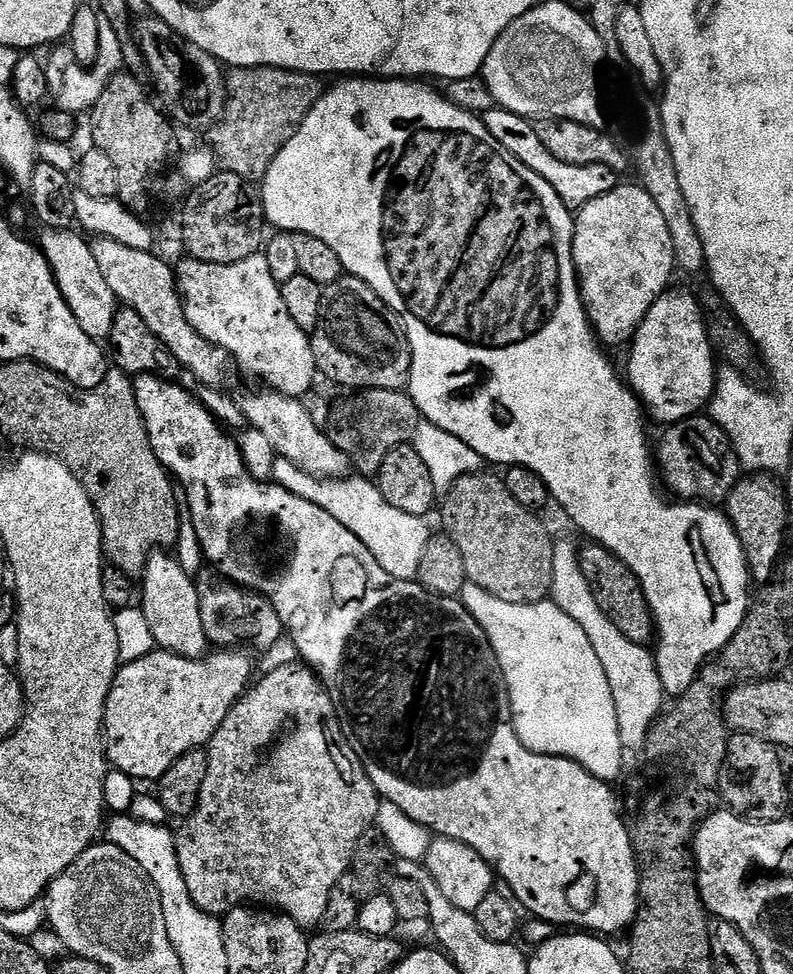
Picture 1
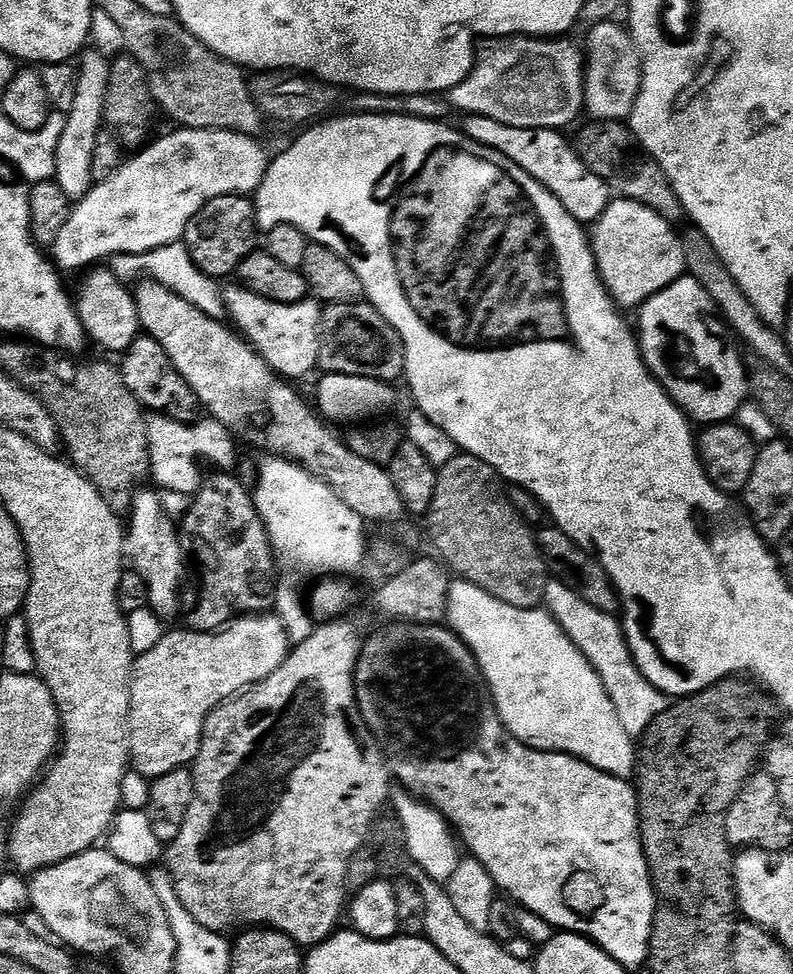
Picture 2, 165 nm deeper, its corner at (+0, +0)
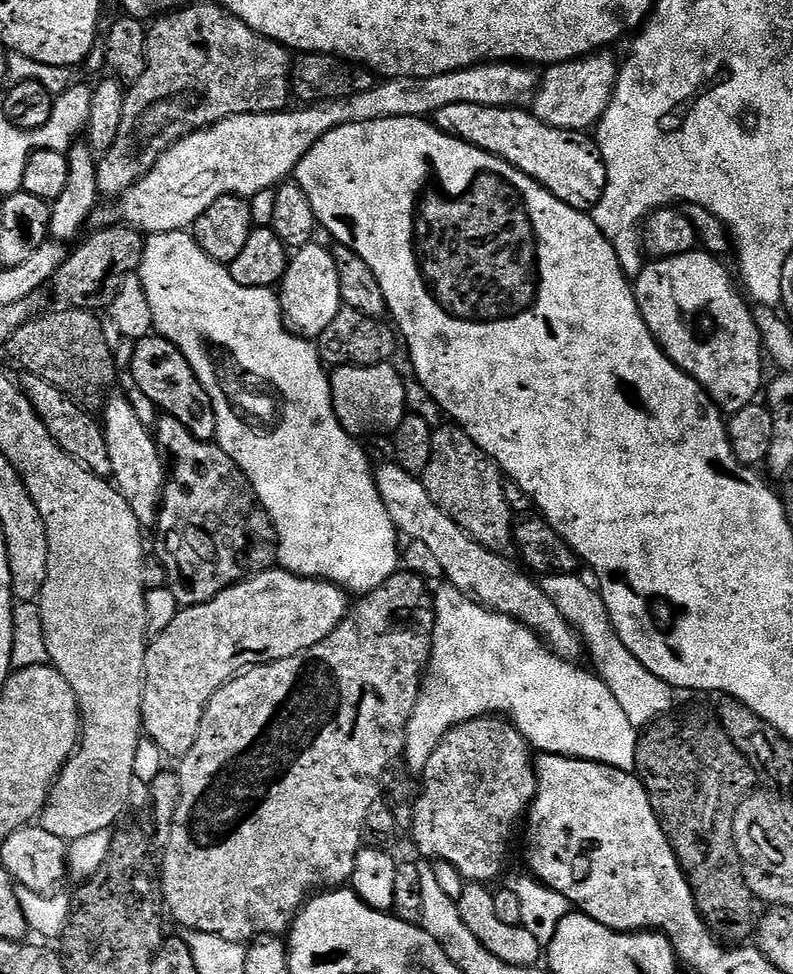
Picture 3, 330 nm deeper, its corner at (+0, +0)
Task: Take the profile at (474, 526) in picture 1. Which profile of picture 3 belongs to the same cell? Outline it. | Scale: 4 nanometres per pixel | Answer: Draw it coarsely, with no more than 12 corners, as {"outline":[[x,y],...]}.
{"outline":[[459,426],[432,433],[426,494],[474,542],[513,547],[506,479]]}

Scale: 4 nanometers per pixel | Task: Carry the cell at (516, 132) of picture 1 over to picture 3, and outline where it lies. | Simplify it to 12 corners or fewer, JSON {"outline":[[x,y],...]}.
{"outline":[[458,102],[434,123],[591,213],[608,185],[591,135],[520,106]]}

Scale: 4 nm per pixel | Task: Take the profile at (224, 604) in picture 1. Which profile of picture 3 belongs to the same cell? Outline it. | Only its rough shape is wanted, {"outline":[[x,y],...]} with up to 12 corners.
{"outline":[[161,415],[166,586],[193,608],[278,560],[246,474]]}

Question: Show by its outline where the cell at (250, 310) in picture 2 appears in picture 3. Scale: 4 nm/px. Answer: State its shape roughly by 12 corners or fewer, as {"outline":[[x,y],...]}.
{"outline":[[320,242],[295,249],[278,295],[285,325],[319,338],[342,307]]}

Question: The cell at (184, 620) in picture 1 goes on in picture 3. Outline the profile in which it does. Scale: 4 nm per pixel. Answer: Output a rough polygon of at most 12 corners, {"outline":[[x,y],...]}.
{"outline":[[109,395],[104,444],[116,488],[155,525],[166,483],[156,437]]}

